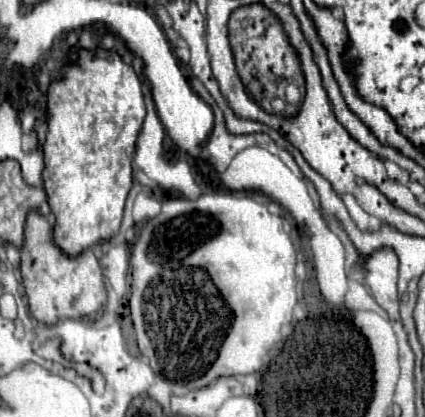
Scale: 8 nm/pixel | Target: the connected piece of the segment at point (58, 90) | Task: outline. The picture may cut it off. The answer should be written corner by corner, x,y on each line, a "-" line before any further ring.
80,51
80,57
76,61
76,65
66,67
62,71
62,79
60,81
52,81
48,87
48,133
46,133
46,143
44,143
44,189
48,195
48,205
56,217
56,225
54,225
54,243
62,249
64,255
76,257
82,251
86,251
88,247
92,247
94,243
102,243
102,241
110,241
118,229
120,229
120,221
122,221
122,211
124,211
124,203
128,197
128,191
132,189
134,177
132,177
132,157
134,157
134,147
136,147
136,139
146,115
146,107
144,107
144,97
142,97
142,89
140,89
140,79
134,73
134,69
130,65
126,65
118,55
114,55
112,61
106,59
106,51
98,51
98,57
92,59
90,51

